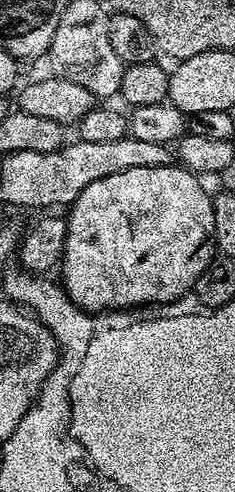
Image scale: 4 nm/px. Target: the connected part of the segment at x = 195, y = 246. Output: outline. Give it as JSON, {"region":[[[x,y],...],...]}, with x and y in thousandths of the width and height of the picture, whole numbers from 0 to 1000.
{"region":[[[753,339],[753,350],[732,346],[617,346],[574,341],[536,346],[519,354],[468,354],[468,362],[417,362],[417,370],[383,370],[349,394],[298,417],[285,433],[289,474],[281,476],[281,500],[272,502],[272,524],[264,530],[264,583],[285,593],[298,608],[357,628],[362,634],[396,638],[460,638],[481,630],[545,630],[528,626],[579,626],[591,618],[723,618],[736,610],[762,610],[770,602],[813,596],[834,583],[843,557],[877,549],[877,541],[898,533],[911,514],[923,510],[919,478],[911,476],[911,427],[902,425],[902,398],[860,376],[838,360],[804,350],[796,341]]]}

